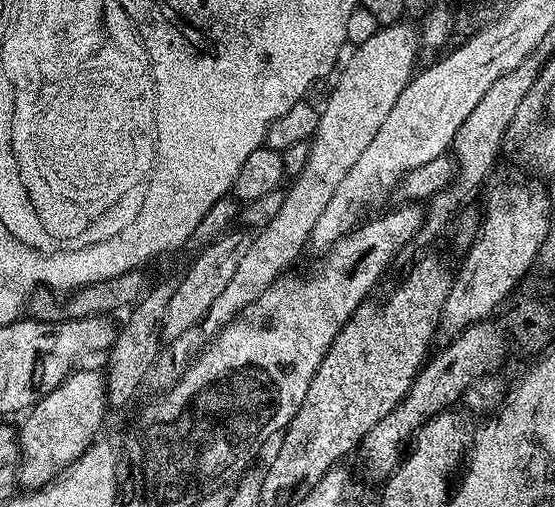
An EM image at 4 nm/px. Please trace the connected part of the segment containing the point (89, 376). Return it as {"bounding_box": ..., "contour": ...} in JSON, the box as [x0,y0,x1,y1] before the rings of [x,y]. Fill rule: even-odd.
{"bounding_box":[17,369,108,489],"contour":[[[75,369],[67,375],[56,389],[45,392],[25,412],[22,427],[17,428],[18,432],[18,481],[17,486],[22,489],[37,489],[46,487],[57,475],[61,475],[79,459],[83,453],[95,442],[98,430],[106,419],[108,404],[106,402],[106,376],[101,370],[82,371]]]}

